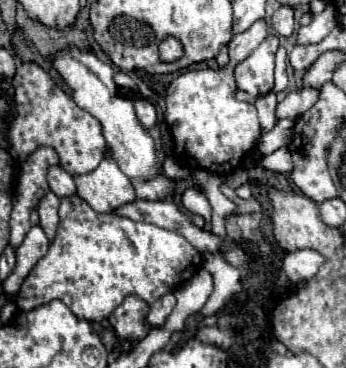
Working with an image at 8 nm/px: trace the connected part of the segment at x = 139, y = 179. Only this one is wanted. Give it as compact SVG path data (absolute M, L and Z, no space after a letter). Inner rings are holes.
M77 48L59 52L55 56L53 66L59 70L59 74L65 78L69 88L73 90L73 100L77 102L79 108L87 110L93 114L101 126L103 126L103 136L109 144L109 150L113 154L113 160L119 164L119 168L129 176L137 198L141 200L167 200L175 194L175 184L169 180L157 158L157 148L155 140L149 136L149 132L143 128L139 122L133 102L127 98L117 98L117 84L113 82L115 66L101 62L95 54L91 52L81 52Z

